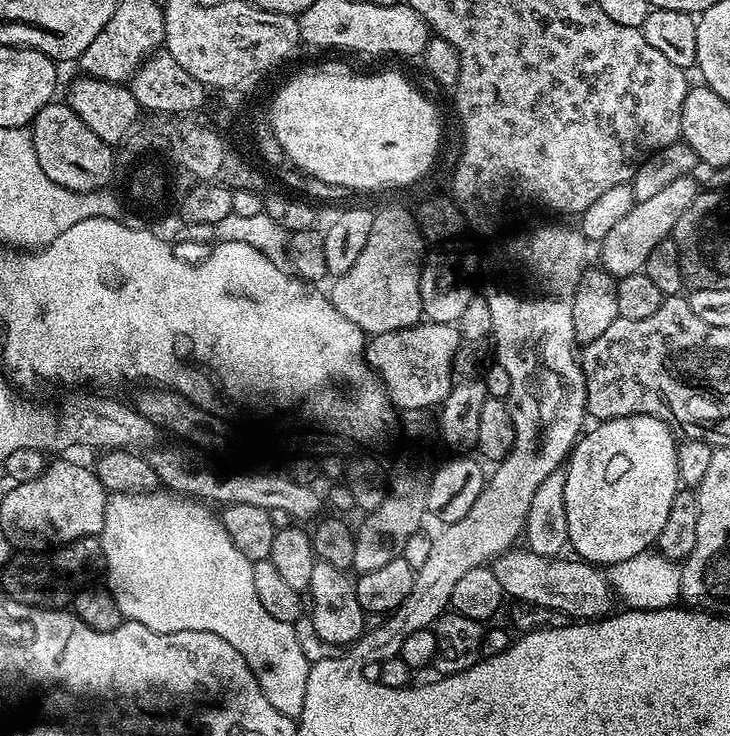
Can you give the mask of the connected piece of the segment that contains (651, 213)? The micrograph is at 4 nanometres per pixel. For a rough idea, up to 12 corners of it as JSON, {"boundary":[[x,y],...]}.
{"boundary":[[695,175],[633,203],[598,244],[599,267],[641,271],[698,194]]}

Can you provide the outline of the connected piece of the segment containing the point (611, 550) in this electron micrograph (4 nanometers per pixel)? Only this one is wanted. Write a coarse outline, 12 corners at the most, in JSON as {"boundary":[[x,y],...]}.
{"boundary":[[656,416],[589,427],[563,469],[567,547],[655,545],[678,491]]}

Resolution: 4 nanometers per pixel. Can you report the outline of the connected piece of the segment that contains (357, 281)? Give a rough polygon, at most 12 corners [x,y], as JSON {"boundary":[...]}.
{"boundary":[[404,208],[376,212],[330,299],[365,333],[422,320],[422,237]]}

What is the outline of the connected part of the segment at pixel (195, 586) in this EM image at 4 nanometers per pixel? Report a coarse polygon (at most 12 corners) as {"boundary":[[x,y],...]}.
{"boundary":[[113,492],[125,620],[226,638],[299,718],[308,656],[207,503]]}

